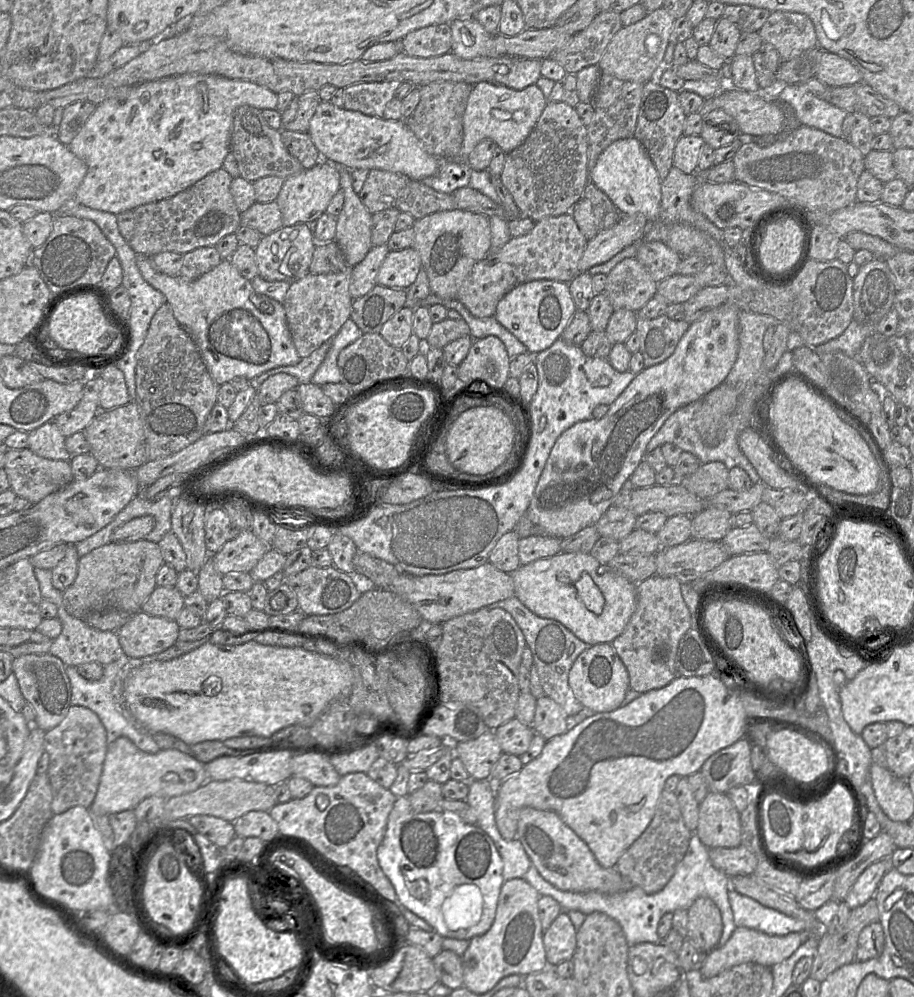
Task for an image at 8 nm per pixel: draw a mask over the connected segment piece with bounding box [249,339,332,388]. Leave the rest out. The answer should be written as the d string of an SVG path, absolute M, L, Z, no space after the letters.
M328 339L308 357L301 358L297 364L270 369L249 381L251 385L258 388L268 377L278 373L286 373L296 377L299 383L310 383L312 376L323 362L331 345L332 339Z

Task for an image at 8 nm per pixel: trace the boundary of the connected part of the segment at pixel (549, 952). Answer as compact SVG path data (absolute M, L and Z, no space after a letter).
M562 911L543 934L548 967L571 960L576 949L577 930L566 912Z

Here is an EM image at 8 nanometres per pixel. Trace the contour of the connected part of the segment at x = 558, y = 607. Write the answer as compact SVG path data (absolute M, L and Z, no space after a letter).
M561 552L552 557L521 565L512 574L515 596L534 614L557 620L590 646L612 643L627 626L637 603L637 584L602 565L590 553Z

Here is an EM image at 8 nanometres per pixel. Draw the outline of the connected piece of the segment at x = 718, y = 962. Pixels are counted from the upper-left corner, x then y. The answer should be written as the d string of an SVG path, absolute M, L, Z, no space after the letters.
M736 927L729 940L721 948L714 948L707 953L700 972L705 978L712 978L724 970L743 963L757 963L767 967L781 963L789 958L802 944L799 932L787 935L768 935L747 927Z

